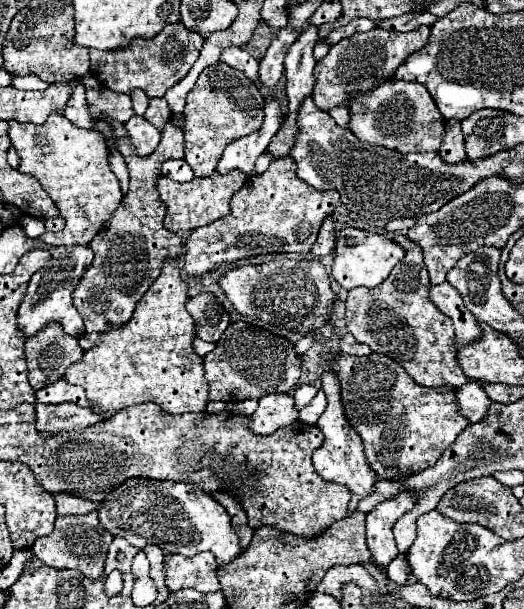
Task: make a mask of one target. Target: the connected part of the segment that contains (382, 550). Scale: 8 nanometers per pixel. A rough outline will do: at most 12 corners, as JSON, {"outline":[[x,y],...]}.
{"outline":[[403,487],[367,513],[367,545],[383,567],[397,557],[393,525],[417,495]]}

